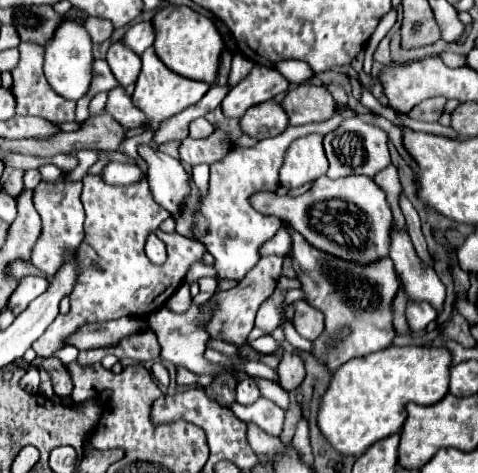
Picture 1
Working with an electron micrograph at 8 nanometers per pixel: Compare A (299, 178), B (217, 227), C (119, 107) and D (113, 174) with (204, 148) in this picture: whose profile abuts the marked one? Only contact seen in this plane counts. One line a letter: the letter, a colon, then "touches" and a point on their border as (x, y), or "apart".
A: apart
B: touches (223, 156)
C: apart
D: apart

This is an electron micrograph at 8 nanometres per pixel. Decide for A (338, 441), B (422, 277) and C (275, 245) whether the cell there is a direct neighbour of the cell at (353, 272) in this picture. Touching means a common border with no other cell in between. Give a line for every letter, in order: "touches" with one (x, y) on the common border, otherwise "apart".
A: touches (359, 356)
B: touches (395, 270)
C: touches (290, 238)

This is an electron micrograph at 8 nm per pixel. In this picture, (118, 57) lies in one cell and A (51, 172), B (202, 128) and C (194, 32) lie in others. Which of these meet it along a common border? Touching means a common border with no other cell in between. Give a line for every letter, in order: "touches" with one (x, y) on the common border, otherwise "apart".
A: apart
B: apart
C: apart

